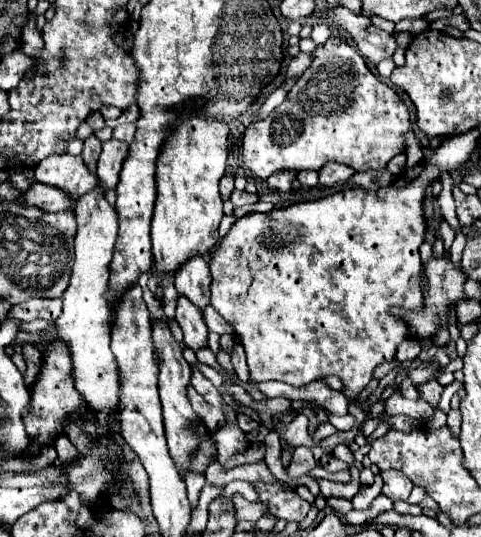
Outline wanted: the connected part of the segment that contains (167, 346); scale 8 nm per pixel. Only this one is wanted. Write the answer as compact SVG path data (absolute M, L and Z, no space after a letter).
M161 319L153 323L153 341L155 341L155 351L161 355L159 359L159 397L161 397L161 407L163 407L163 423L165 423L165 433L167 433L167 447L169 453L179 469L179 475L185 479L185 475L191 471L189 469L189 457L193 457L193 449L197 449L197 437L193 437L193 421L199 421L197 413L191 409L189 399L187 399L187 385L189 385L189 373L191 367L183 359L183 353L175 339L171 337L169 331L169 321Z

